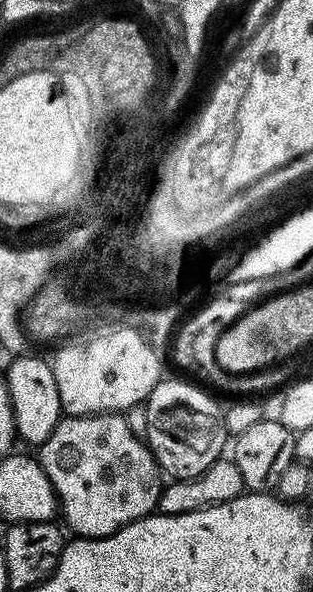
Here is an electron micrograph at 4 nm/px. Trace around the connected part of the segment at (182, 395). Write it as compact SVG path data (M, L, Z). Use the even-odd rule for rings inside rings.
M163 377L156 385L156 389L152 389L152 393L146 399L144 410L146 410L146 435L144 434L144 439L163 476L169 477L171 480L194 479L200 473L204 473L204 469L208 469L208 465L223 458L225 451L222 450L225 447L227 450L228 447L228 439L226 443L228 419L224 414L224 407L222 411L221 405L204 388L197 387L196 384L189 383L186 379Z

